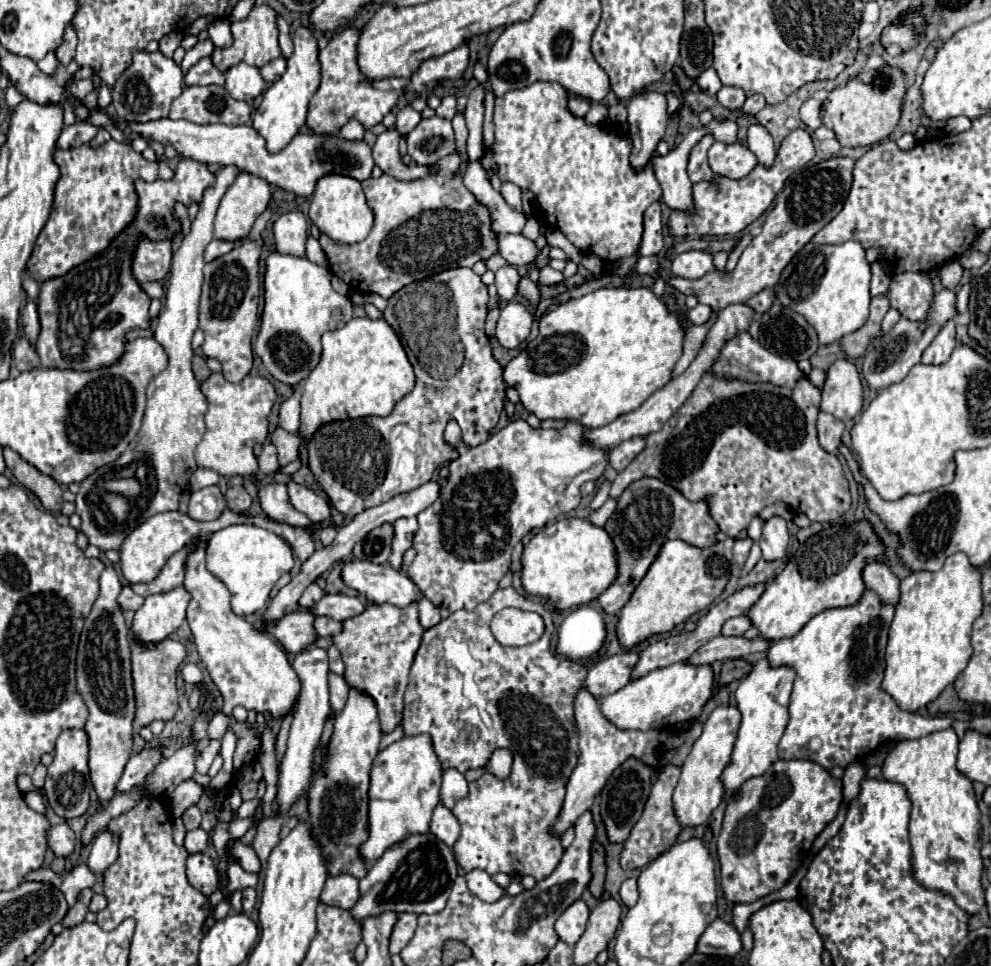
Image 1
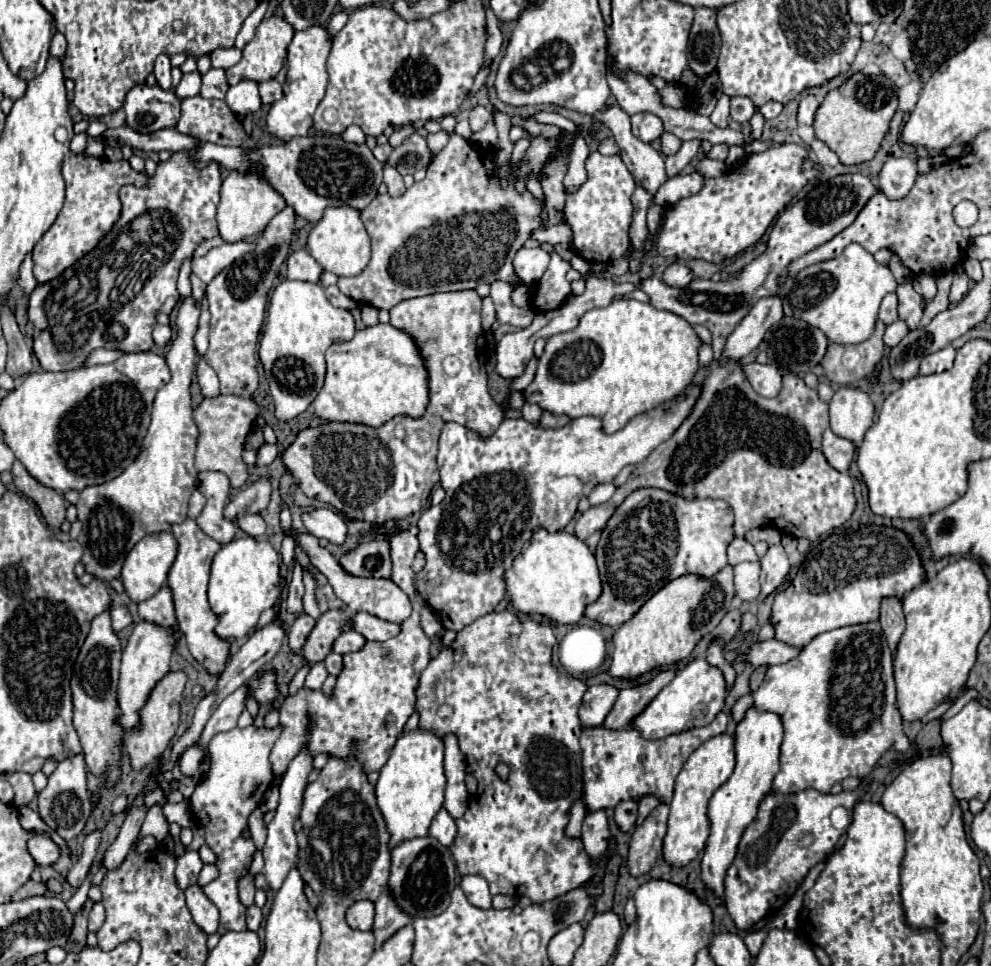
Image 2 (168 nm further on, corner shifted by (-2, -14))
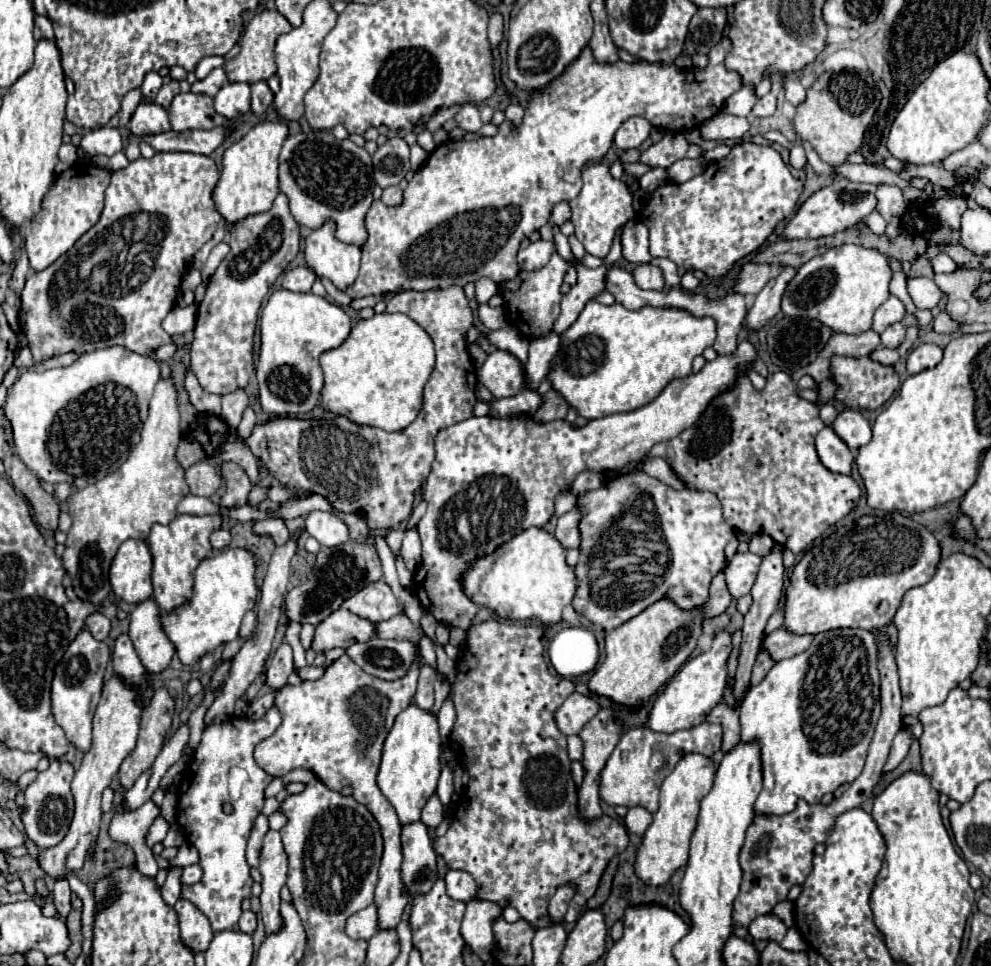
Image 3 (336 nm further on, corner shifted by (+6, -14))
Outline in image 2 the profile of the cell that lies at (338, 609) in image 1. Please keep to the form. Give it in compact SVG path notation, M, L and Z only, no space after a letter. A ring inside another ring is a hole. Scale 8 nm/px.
M358 612L352 616L352 628L360 632L366 640L374 640L374 642L384 642L400 634L400 624L380 620L366 612Z

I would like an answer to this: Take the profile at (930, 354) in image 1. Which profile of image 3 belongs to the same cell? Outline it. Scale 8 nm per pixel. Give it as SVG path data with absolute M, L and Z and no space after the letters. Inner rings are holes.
M920 344L908 356L908 374L934 368L942 360L942 348L936 344Z

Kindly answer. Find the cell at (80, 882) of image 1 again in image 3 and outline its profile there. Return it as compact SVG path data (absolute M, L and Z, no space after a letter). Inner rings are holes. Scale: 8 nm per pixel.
M160 816L160 818L156 818L154 820L154 824L150 826L150 830L148 830L148 834L146 834L146 844L152 848L156 842L162 842L164 840L164 836L166 836L166 832L168 832L168 822Z

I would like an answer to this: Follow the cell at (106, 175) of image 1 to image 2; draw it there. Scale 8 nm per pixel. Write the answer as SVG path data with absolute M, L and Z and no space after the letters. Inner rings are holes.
M68 152L64 158L62 176L66 182L64 206L56 222L44 232L44 236L36 242L32 250L34 278L38 280L38 284L44 284L70 268L74 260L90 252L90 248L94 248L94 244L98 244L98 240L102 240L102 236L114 226L114 220L118 220L118 212L122 208L118 200L118 190L122 188L122 184L146 184L146 174L132 170L128 160L110 162L106 158L72 152Z

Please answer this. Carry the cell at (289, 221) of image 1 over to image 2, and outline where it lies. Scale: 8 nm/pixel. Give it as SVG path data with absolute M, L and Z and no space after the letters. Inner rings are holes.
M308 250L292 252L288 258L288 280L302 280L318 284L322 276L322 268L318 262L308 254Z

